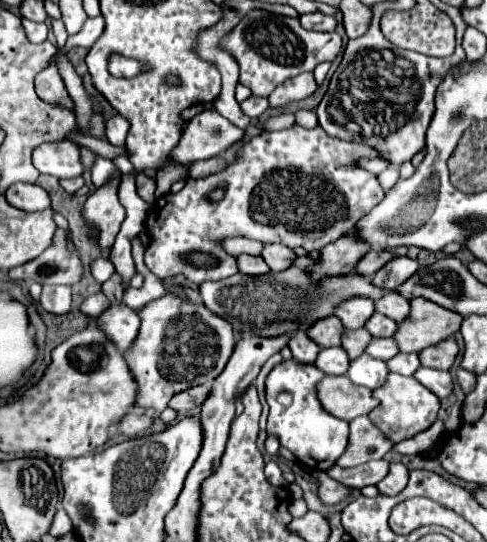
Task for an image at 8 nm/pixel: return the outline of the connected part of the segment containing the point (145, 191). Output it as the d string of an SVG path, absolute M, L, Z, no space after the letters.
M138 174L136 176L136 186L138 186L138 194L142 196L144 202L154 204L154 190L156 190L156 182L152 178L148 178L146 174Z

